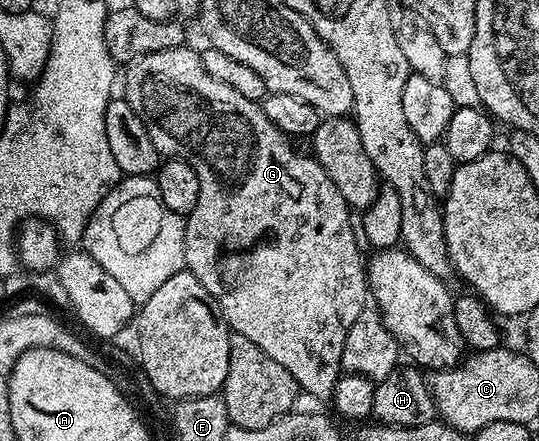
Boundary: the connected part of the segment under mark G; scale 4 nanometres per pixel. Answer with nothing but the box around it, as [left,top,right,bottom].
[125,45,369,399]

